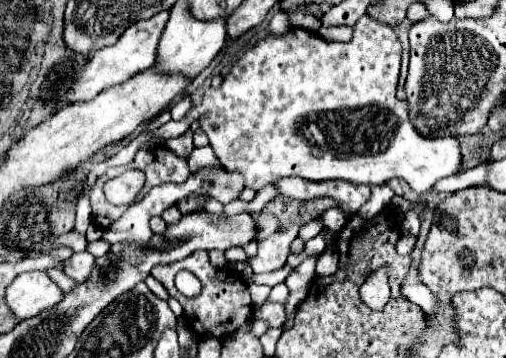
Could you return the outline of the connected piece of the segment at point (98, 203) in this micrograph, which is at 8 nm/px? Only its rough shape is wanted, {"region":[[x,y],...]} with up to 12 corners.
{"region":[[120,167],[100,177],[90,191],[92,219],[106,229],[120,219],[124,207],[108,203],[102,185],[120,175]]}

